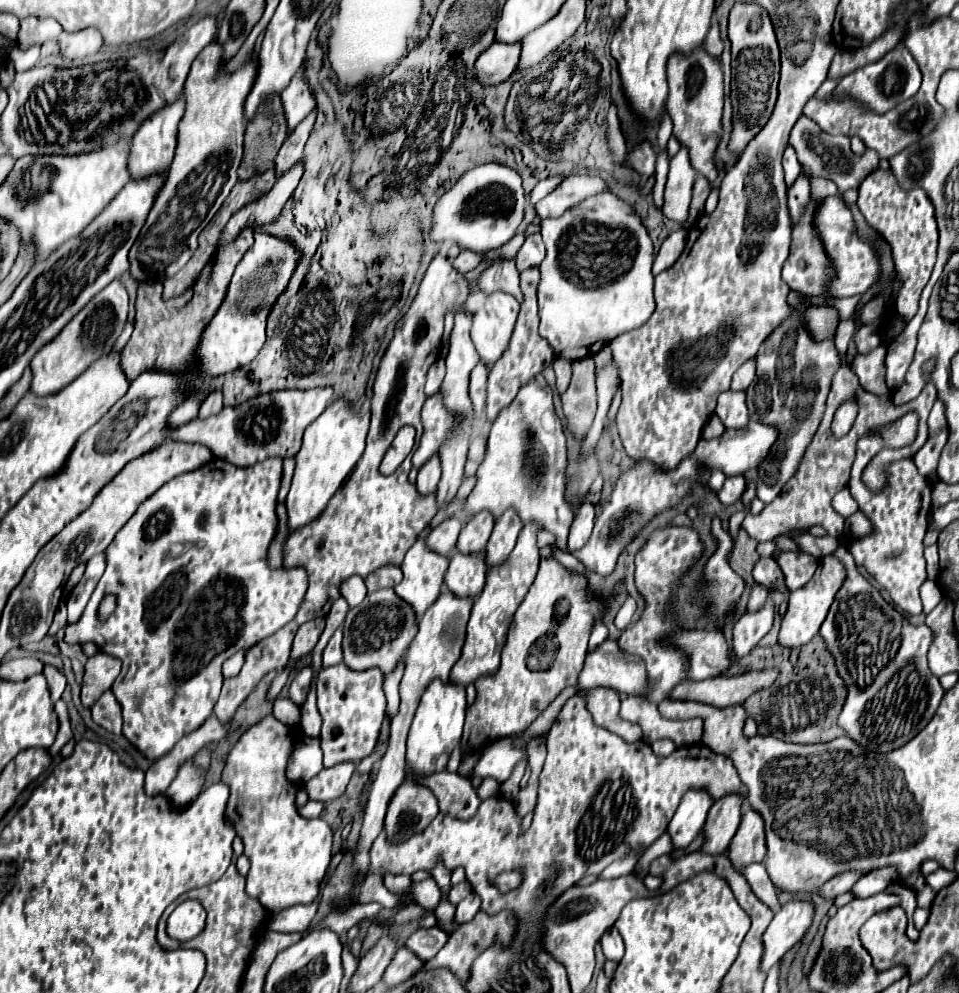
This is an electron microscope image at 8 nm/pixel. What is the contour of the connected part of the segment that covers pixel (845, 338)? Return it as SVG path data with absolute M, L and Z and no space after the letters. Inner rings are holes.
M841 320L835 332L835 346L840 353L842 362L845 362L849 342L855 332L853 320Z

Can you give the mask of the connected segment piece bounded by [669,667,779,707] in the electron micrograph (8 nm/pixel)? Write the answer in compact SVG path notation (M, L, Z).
M771 667L761 671L749 671L739 677L719 675L705 681L683 681L677 687L673 687L673 691L669 691L669 699L697 701L713 707L741 705L755 691L771 687L777 675L779 675L777 667Z

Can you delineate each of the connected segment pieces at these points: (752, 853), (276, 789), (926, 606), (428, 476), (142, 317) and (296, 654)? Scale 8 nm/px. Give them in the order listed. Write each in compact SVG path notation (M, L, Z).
M747 809L743 813L741 825L731 839L729 845L729 859L733 861L735 869L745 867L749 863L761 863L767 853L765 847L765 829L763 829L763 819L757 811Z
M273 715L265 717L261 723L247 729L245 735L241 735L241 739L227 757L227 765L221 777L221 781L231 787L231 797L225 813L233 823L237 835L243 839L245 855L251 861L251 869L247 873L247 895L259 899L259 903L269 911L281 911L291 905L313 903L319 897L319 889L332 858L331 827L323 819L303 819L297 813L295 793L299 787L285 777L287 759L293 751L293 739L293 731L287 725L273 719Z
M935 581L923 583L923 587L921 587L921 599L923 599L923 613L925 615L943 599L943 595L941 595L939 587L935 585Z
M433 455L433 459L429 459L419 469L419 475L417 475L417 491L423 493L423 495L433 493L437 489L439 479L441 479L441 461L439 461L439 455Z
M245 227L241 235L233 243L219 243L217 255L205 265L205 271L197 277L197 283L189 287L179 297L173 297L165 301L161 297L161 283L141 283L137 289L137 303L135 303L135 329L127 343L127 347L121 351L123 355L123 369L129 381L137 379L143 371L173 371L183 373L193 365L193 351L197 347L199 335L209 323L209 319L215 315L217 307L225 299L225 291L229 285L229 279L245 255L245 251L253 245L253 229Z
M313 619L313 621L301 625L295 635L295 641L293 641L291 659L299 659L299 657L309 655L313 651L315 643L319 641L319 635L323 633L323 629L325 629L325 619Z

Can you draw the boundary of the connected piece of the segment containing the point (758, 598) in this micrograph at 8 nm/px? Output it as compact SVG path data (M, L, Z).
M753 585L751 593L749 593L749 603L747 603L747 611L757 611L757 607L761 607L767 599L767 589L763 585Z

